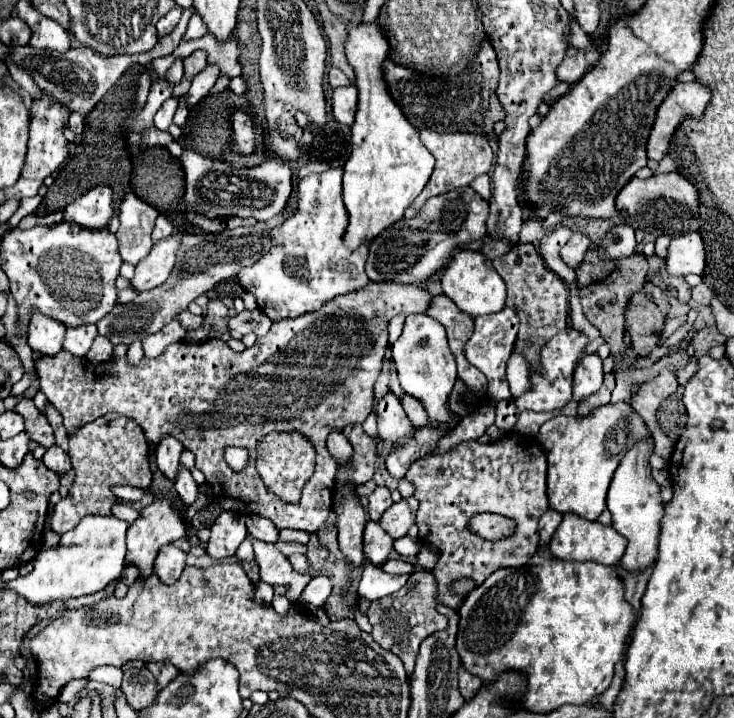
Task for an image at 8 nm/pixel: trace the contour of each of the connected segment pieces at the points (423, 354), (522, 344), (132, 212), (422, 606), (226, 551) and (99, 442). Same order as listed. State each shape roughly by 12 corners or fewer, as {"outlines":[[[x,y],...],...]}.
{"outlines":[[[406,316],[392,344],[400,386],[432,422],[452,422],[456,362],[446,330]],[[532,244],[494,260],[520,318],[514,352],[540,350],[568,326],[566,284]],[[134,194],[120,206],[120,256],[136,266],[152,250],[156,210]],[[418,568],[368,608],[372,638],[404,662],[448,626],[434,574]],[[222,512],[210,530],[206,552],[234,556],[246,538],[240,512]],[[106,414],[70,436],[52,530],[112,514],[112,486],[150,486],[142,428]]]}

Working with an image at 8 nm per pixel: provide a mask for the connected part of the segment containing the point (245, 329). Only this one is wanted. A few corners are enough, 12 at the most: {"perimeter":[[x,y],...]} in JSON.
{"perimeter":[[260,308],[244,310],[228,320],[240,334],[264,336],[272,320]]}

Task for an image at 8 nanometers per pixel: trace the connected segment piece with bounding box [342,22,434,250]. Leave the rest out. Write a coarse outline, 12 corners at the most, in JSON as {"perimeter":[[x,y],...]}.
{"perimeter":[[352,26],[352,250],[404,218],[434,156],[382,88],[386,36]]}

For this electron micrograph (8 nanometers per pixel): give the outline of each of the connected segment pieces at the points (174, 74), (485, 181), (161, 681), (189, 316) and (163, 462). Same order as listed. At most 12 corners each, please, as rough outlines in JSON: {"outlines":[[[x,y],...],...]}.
{"outlines":[[[177,59],[164,77],[177,85],[184,74],[183,60]],[[482,174],[470,184],[484,200],[492,196],[490,176]],[[170,660],[163,662],[158,688],[168,686],[180,676],[180,670]],[[190,310],[176,316],[186,330],[198,328],[202,316],[194,316]],[[174,436],[156,446],[158,468],[170,480],[178,468],[184,446]]]}

